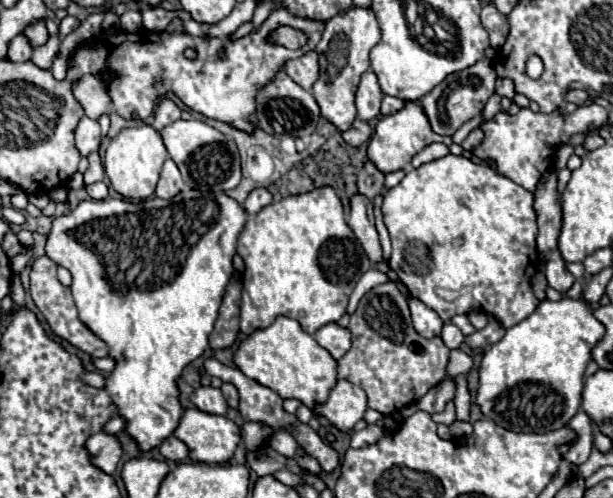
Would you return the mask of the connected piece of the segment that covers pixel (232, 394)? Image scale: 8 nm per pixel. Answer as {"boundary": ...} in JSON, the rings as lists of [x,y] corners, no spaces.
{"boundary":[[[224,382],[224,384],[220,386],[220,390],[222,390],[222,394],[224,394],[224,398],[226,398],[228,406],[236,408],[236,406],[238,406],[238,390],[236,390],[236,386],[234,386],[234,384]]]}

